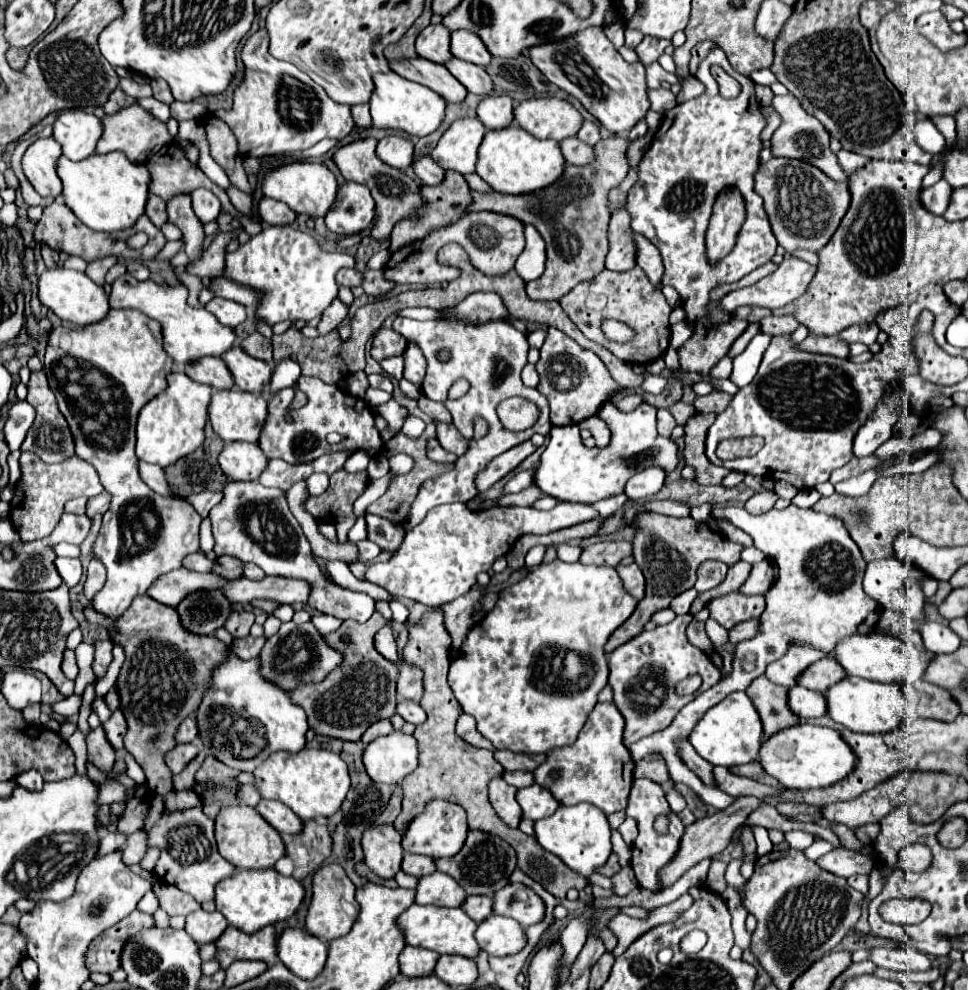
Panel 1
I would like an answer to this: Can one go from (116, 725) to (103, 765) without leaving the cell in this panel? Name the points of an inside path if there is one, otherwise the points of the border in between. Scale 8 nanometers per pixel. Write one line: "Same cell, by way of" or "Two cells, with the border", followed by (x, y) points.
Two cells, with the border (101, 726), (104, 728), (104, 731), (106, 732), (106, 739), (108, 740), (108, 743), (110, 743), (110, 745), (115, 749), (115, 752), (117, 754)

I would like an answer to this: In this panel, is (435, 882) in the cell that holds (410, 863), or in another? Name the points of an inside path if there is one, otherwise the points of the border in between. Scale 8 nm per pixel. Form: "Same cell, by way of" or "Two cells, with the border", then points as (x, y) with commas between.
Two cells, with the border (418, 878), (430, 875), (430, 873), (434, 873), (434, 871), (437, 870)

